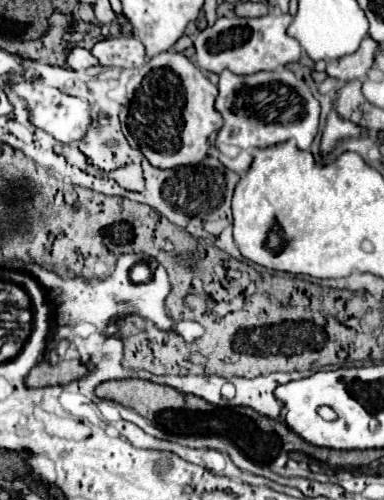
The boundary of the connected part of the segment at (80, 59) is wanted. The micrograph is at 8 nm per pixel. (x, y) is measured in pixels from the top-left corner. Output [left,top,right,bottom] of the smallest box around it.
[67,48,99,70]

